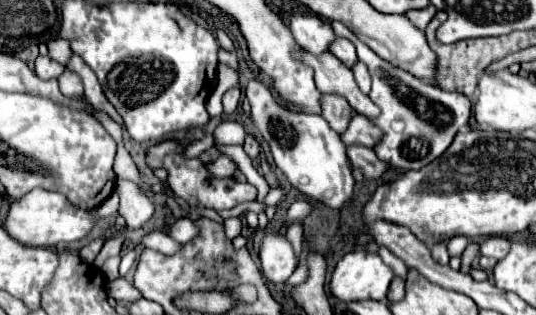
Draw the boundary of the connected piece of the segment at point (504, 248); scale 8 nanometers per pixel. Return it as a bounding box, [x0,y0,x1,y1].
[481,237,509,259]

